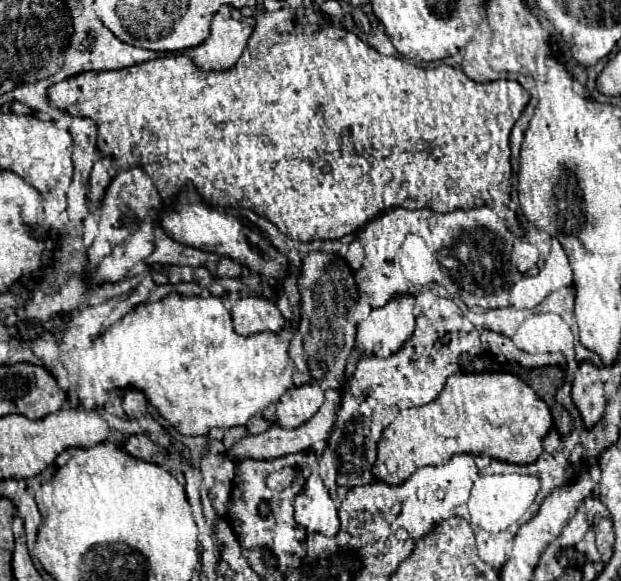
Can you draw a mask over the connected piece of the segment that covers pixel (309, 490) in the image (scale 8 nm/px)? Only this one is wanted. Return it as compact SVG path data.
M315 467L311 475L305 479L303 489L295 495L293 507L295 507L295 521L305 531L323 533L327 537L339 531L339 519L337 519L335 505L321 477L317 475Z

